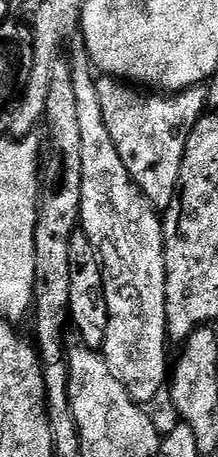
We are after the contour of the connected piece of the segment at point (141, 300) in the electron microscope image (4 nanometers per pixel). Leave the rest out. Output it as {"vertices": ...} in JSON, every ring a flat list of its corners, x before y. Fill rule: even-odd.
{"vertices":[[77,48,72,54,72,82,70,88,74,92,74,100,78,100,78,124,82,135,82,204,80,205,80,226,84,234,90,236,90,240,96,245,96,252,100,256,100,264,104,267,104,287,106,288,106,308,110,312,110,324,106,324,106,336,102,353,111,368,123,379,132,397,141,404,149,404,160,394,160,389,165,389,170,378,170,358,168,362,168,321,166,320,166,260,164,259,164,224,161,211,153,206,151,199,144,194,142,188,132,179,126,164,122,162,122,156,118,154,118,148,114,146,114,140,110,138,110,128,106,126,106,116,102,114,102,103,98,100,98,88,96,87,97,75,89,59,87,50]]}

